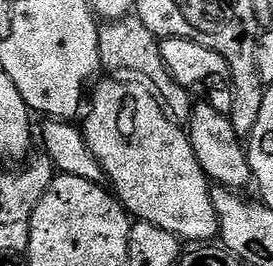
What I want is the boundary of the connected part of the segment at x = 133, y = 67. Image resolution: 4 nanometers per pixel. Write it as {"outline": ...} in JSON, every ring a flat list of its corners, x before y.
{"outline":[[126,16,116,20,109,20,98,29,99,56,102,67,109,70,130,70,130,75,140,76,157,95,160,103,165,108,166,114,178,124,188,123,195,105,194,95,184,90,175,82,167,72,161,55,161,44,158,35,153,35,153,30,145,22,140,22,134,16]]}

